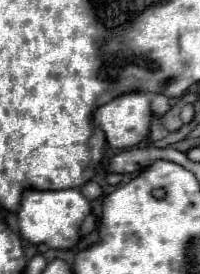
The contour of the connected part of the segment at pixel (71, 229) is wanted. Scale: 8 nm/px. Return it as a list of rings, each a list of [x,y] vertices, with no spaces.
[[[62,189],[62,191],[26,191],[18,209],[18,225],[20,233],[30,243],[46,243],[52,249],[68,251],[80,241],[80,227],[84,217],[90,213],[90,201],[78,189]]]

